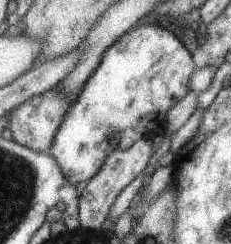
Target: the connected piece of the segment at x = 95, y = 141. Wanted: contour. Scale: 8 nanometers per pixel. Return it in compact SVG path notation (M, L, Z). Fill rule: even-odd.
M147 18L121 35L103 53L98 67L85 81L80 93L65 111L64 119L57 128L49 153L63 171L64 177L75 186L94 177L110 153L112 135L120 137L117 148L130 147L139 139L146 138L155 141L158 137L162 138L166 129L158 127L166 121L168 110L191 91L188 83L196 68L192 55L182 42L172 32L157 26L156 20Z

